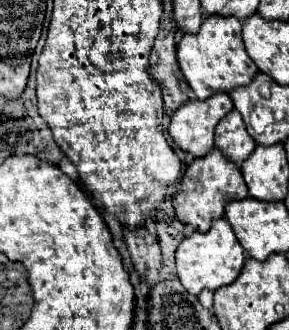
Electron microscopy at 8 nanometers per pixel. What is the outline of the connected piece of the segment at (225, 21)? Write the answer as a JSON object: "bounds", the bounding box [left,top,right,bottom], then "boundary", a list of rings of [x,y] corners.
{"bounds":[178,16,258,100],"boundary":[[[208,16],[202,22],[200,34],[184,34],[178,44],[178,64],[198,100],[208,100],[218,92],[230,94],[232,88],[250,84],[258,74],[258,66],[242,42],[242,24],[234,16]]]}

